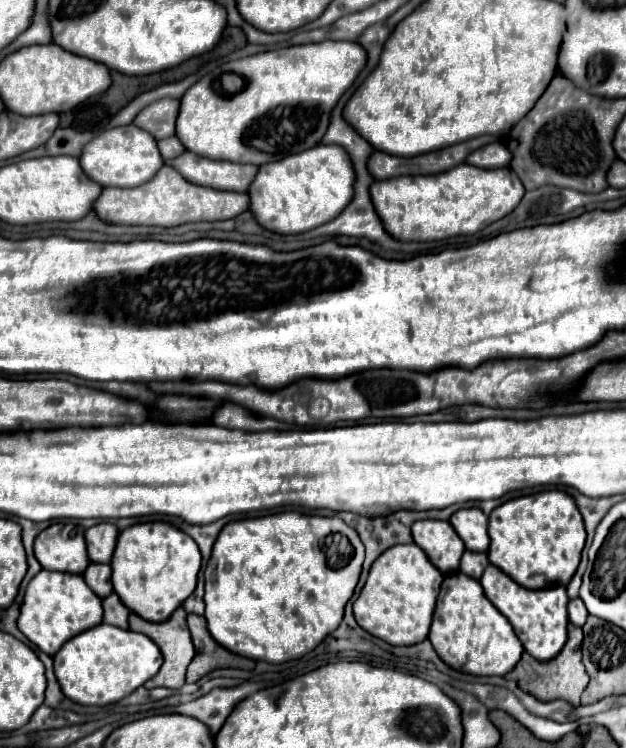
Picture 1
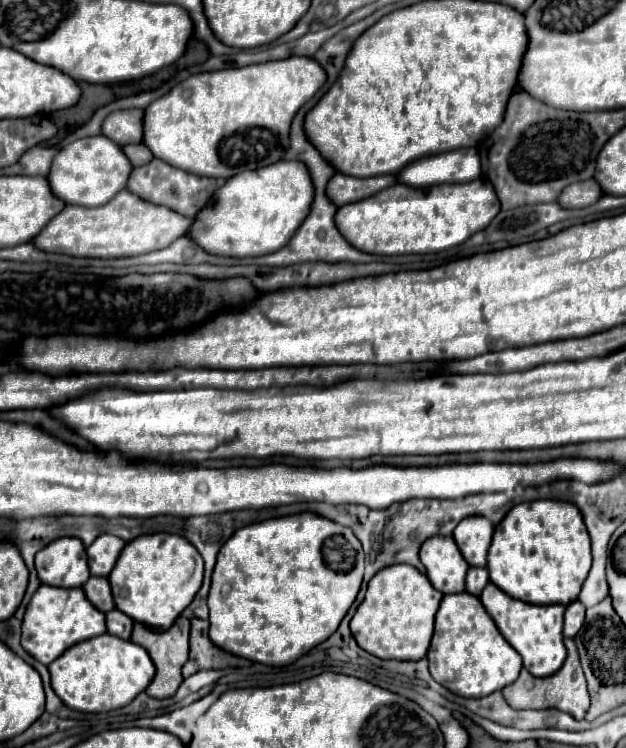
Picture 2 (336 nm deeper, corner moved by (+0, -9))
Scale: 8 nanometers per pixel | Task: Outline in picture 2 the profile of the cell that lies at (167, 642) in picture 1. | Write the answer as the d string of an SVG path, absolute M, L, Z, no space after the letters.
M179 617L169 629L165 631L155 631L155 629L149 629L147 625L143 623L135 623L135 629L133 629L133 635L131 635L131 641L141 645L143 649L147 649L147 653L151 655L151 661L157 669L155 673L155 679L151 681L151 685L147 687L147 695L149 697L155 697L155 699L165 699L165 697L171 697L175 695L175 691L179 689L179 685L183 683L183 677L181 677L181 667L185 665L187 657L189 657L189 619L185 617Z

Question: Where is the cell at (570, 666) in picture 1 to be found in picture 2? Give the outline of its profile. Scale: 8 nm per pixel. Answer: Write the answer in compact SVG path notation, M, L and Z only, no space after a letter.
M565 639L565 647L567 647L567 659L565 659L563 667L559 669L559 673L553 673L551 677L545 677L545 679L537 679L527 669L523 669L519 679L503 689L503 695L511 707L515 707L515 709L549 709L549 707L555 707L559 711L569 713L575 719L585 717L585 713L589 709L589 695L587 695L587 683L585 683L585 675L581 669L577 645L573 639Z

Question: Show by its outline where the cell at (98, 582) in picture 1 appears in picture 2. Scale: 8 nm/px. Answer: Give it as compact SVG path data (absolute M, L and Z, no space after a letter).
M89 577L89 581L83 585L83 591L101 613L107 613L115 607L111 597L111 585L105 577Z

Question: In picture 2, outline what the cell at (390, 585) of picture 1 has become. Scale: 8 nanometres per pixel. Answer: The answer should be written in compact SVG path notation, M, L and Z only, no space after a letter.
M389 565L383 567L379 573L373 575L369 581L367 593L363 603L357 607L353 619L351 619L351 633L361 649L367 653L381 657L381 659L399 659L399 661L419 661L427 655L429 641L433 635L433 617L439 609L439 603L443 599L443 593L437 591L427 575L419 573L413 565Z

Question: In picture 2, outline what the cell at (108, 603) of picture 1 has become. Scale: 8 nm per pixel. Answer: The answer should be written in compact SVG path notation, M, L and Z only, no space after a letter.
M113 609L111 613L107 613L107 633L121 637L121 639L129 639L133 629L133 619L127 617L125 613L121 613L119 609Z

